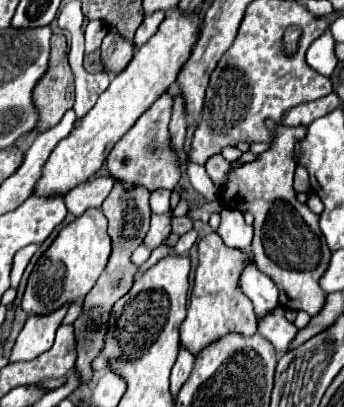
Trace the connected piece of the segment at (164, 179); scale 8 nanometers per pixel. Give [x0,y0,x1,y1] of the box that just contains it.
[108,91,180,191]

